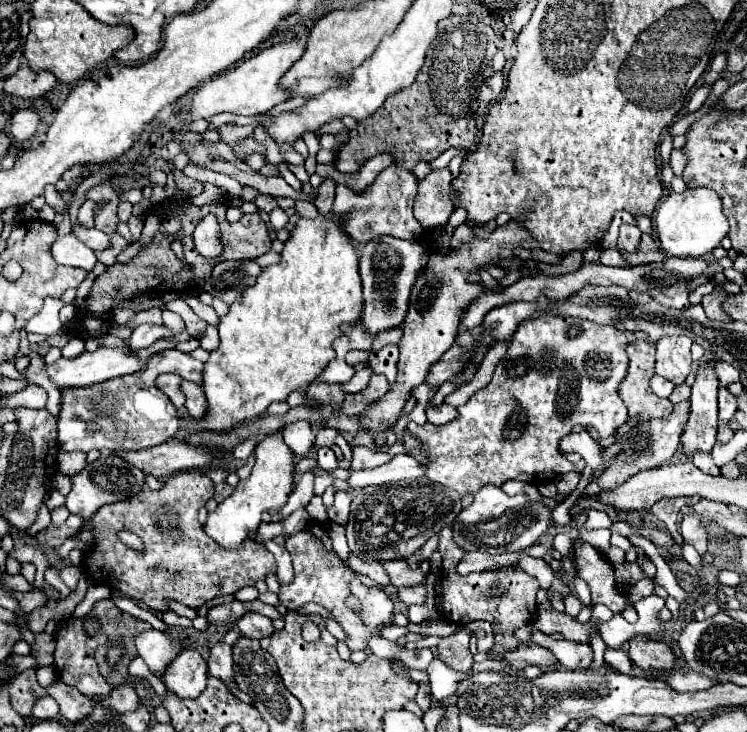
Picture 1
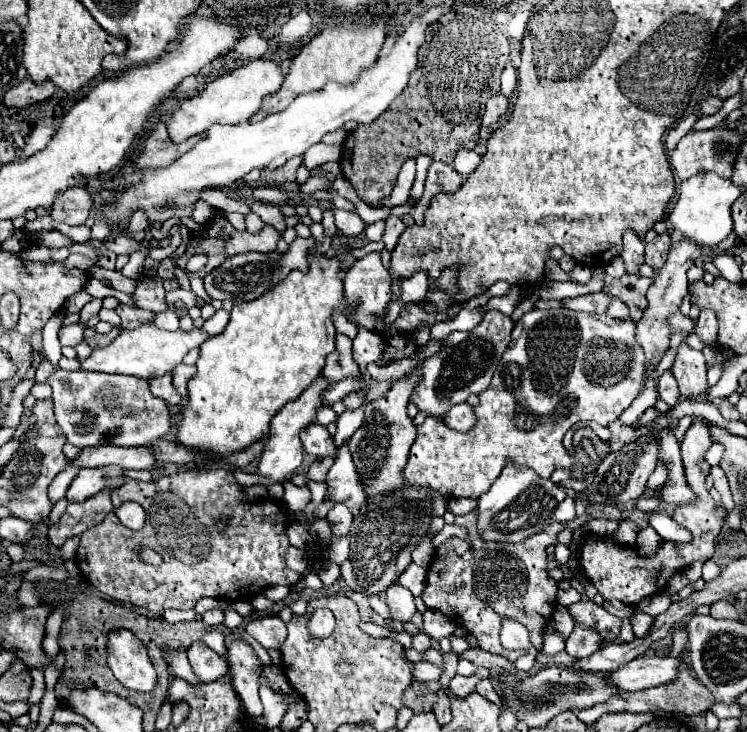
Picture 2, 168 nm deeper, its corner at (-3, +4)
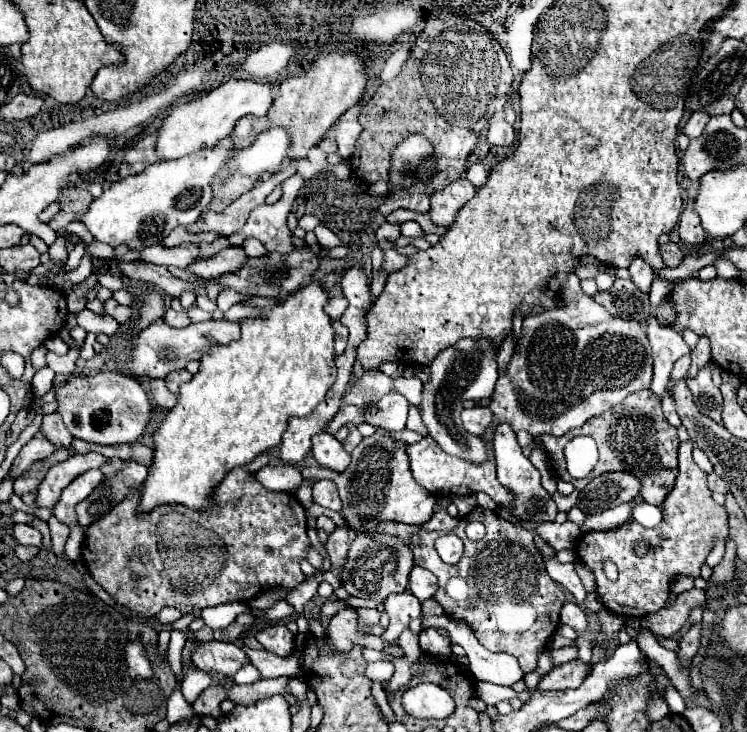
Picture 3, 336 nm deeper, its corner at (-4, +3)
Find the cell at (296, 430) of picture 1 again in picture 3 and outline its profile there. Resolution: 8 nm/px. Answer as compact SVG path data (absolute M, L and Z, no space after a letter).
M323 430L311 442L313 442L313 456L323 468L329 468L335 472L343 472L347 468L351 456L335 436Z

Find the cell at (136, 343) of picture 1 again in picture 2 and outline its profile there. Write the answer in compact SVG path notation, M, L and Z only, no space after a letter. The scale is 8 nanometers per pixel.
M162 311L154 317L154 325L160 327L160 329L166 329L166 331L176 331L178 329L178 317L174 315L174 311Z

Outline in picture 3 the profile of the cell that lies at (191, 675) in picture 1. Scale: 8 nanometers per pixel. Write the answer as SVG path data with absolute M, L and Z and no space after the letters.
M217 640L199 644L193 650L191 660L197 668L201 668L205 672L217 672L217 674L225 674L225 676L233 676L243 664L249 662L241 648L237 648L235 644L217 642Z

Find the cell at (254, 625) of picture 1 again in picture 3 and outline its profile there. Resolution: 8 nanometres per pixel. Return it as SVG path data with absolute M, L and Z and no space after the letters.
M277 622L265 630L259 630L255 638L263 644L265 650L277 656L289 656L295 646L295 636L289 632L289 628L283 622Z

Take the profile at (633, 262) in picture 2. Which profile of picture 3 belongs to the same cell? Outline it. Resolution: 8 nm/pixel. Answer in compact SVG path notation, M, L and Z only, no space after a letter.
M635 256L635 260L631 260L631 264L629 264L629 274L631 274L631 282L633 282L639 290L649 292L651 282L653 282L653 268L651 268L641 256Z

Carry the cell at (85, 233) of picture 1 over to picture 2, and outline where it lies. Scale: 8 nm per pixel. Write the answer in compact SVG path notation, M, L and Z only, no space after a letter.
M116 235L116 239L108 239L108 241L104 241L106 243L106 247L110 249L110 251L114 251L116 255L132 255L132 253L136 253L136 251L140 251L142 249L142 241L136 241L136 239L132 239L132 237L126 237L126 235Z

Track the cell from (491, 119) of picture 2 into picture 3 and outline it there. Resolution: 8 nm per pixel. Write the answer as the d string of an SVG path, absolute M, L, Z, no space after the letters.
M493 120L487 128L487 140L495 146L511 146L515 144L515 128L505 120Z

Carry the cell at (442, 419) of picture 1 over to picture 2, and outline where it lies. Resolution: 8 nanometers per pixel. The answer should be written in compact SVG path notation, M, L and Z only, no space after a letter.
M460 403L460 405L452 407L444 419L446 419L446 425L456 431L468 431L476 423L474 409L468 403Z

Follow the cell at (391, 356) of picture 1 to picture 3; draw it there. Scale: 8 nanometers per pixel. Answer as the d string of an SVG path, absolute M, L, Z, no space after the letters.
M337 296L337 298L331 298L331 300L329 300L325 312L329 314L331 320L339 320L339 316L341 316L341 312L343 312L345 308L347 308L347 298L345 298L345 296Z

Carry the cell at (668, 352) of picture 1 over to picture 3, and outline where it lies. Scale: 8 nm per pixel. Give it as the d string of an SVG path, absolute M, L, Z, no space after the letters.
M709 362L707 366L703 366L695 378L687 378L687 388L693 394L695 404L699 406L699 410L713 418L715 422L721 422L721 404L723 404L723 396L721 390L713 384L711 374L715 370L715 362Z

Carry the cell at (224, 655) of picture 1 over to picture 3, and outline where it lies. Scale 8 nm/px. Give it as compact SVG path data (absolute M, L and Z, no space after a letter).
M243 646L243 652L247 654L249 662L261 672L261 678L279 678L279 676L297 676L301 672L299 664L301 664L301 652L293 652L289 656L277 656L271 654L267 650L251 650L247 646Z

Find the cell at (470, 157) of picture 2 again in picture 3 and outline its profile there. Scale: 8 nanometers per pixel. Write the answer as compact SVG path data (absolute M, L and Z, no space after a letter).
M475 162L475 164L469 166L469 170L465 172L465 178L479 188L479 186L485 182L485 178L487 178L487 168L485 168L481 162Z

